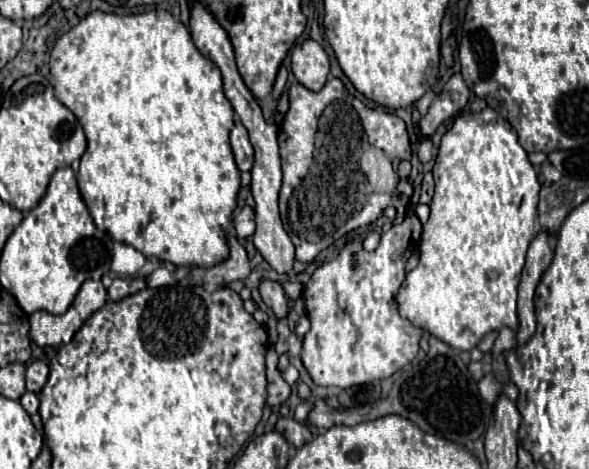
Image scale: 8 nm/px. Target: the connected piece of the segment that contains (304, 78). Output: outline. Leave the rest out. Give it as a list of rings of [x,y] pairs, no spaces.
[[[307,39],[301,45],[295,45],[291,51],[291,71],[295,79],[311,91],[319,91],[329,75],[329,59],[323,47]]]

